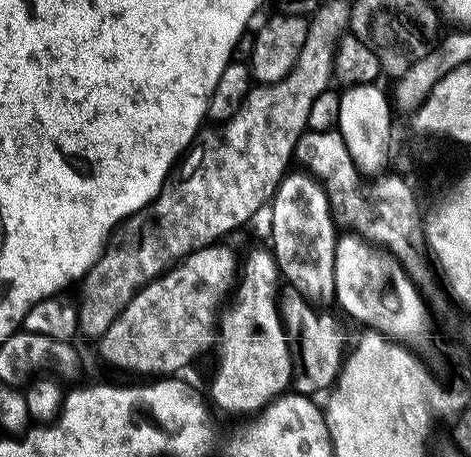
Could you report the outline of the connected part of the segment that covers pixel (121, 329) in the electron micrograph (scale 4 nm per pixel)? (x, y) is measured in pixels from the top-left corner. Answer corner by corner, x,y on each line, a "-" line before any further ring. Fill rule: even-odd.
214,243
212,245
204,245
202,249
196,249
191,255
184,257
181,262
174,265
172,269
166,271
162,277
157,277
151,283
147,283
142,287
131,299
131,303
127,303
125,310
119,315
119,319
115,319
115,323
111,323
111,327
99,339
101,345
101,357
103,360
125,369
130,369
133,373
153,373
149,375
177,375
180,369
185,369
200,353
205,353
209,348
214,348
215,342
219,337
219,314
222,312
223,306
230,300
231,294
234,292
235,286
239,280
239,253
232,249
231,246
225,245
229,243

